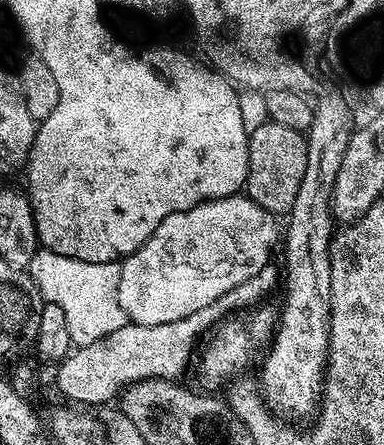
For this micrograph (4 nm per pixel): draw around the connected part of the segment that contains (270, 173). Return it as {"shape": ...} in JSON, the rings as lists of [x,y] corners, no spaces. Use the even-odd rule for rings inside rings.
{"shape":[[[266,122],[249,134],[246,196],[274,216],[287,215],[295,201],[306,164],[306,136],[291,127]]]}

